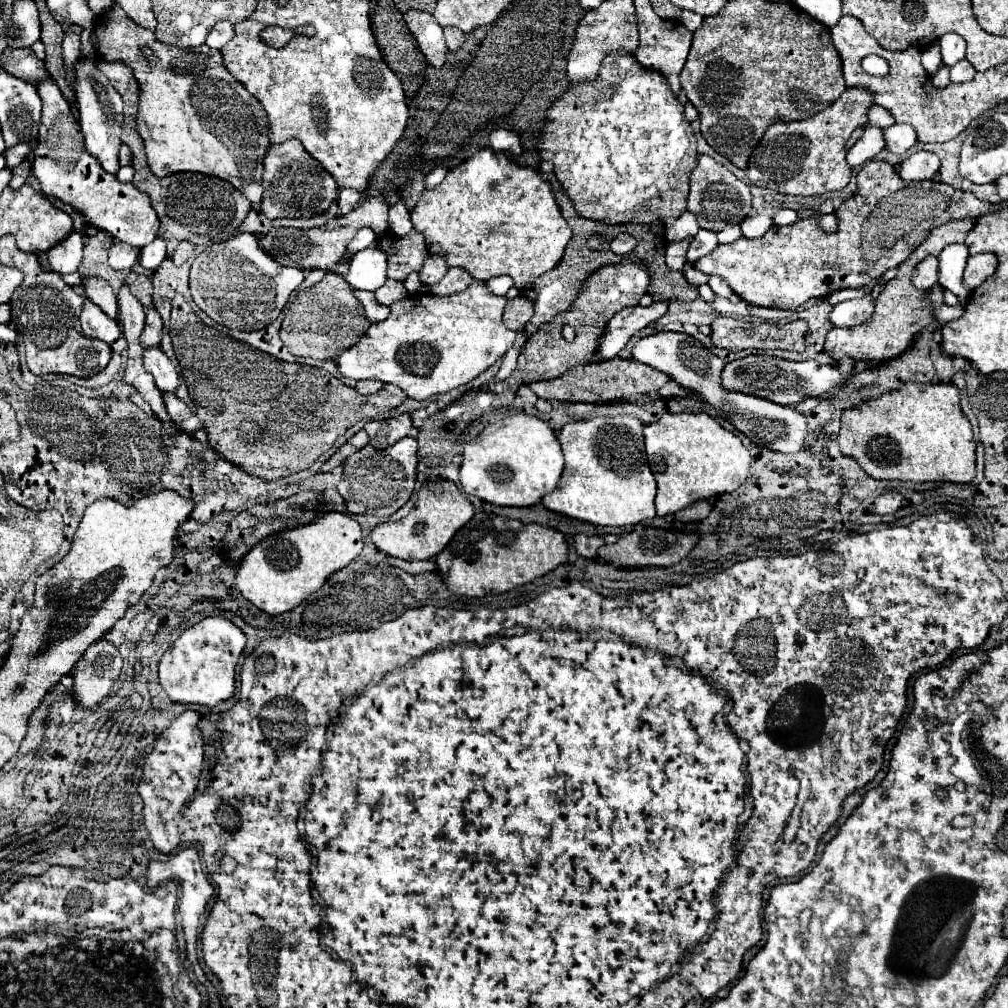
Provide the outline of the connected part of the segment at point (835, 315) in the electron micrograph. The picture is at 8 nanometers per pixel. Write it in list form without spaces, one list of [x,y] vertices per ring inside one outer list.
[[[865,294],[863,298],[839,302],[831,310],[831,322],[835,326],[857,326],[867,322],[873,316],[873,312],[875,312],[875,300],[871,298],[871,294]]]

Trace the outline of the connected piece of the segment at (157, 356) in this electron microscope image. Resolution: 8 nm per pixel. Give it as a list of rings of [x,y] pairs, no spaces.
[[[159,346],[145,348],[145,352],[143,352],[143,364],[145,364],[145,370],[149,374],[153,374],[155,384],[157,384],[157,388],[161,392],[175,392],[175,388],[177,388],[175,366],[171,364],[171,360],[167,358],[167,354]]]

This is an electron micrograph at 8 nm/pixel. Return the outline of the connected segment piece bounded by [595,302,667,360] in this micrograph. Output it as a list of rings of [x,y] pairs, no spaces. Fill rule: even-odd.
[[[653,302],[647,308],[631,306],[627,310],[619,310],[619,314],[615,314],[611,322],[607,322],[607,330],[603,330],[603,338],[599,338],[599,350],[595,350],[595,358],[601,360],[615,358],[631,340],[631,336],[635,336],[641,328],[659,320],[665,312],[667,312],[665,302],[657,304]]]

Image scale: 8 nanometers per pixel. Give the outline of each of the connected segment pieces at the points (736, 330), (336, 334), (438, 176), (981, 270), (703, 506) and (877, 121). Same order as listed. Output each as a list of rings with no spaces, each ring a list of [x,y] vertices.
[[[721,316],[711,324],[711,328],[713,328],[711,340],[717,348],[727,348],[727,350],[779,348],[795,352],[805,350],[805,334],[807,334],[805,320],[795,320],[785,326],[775,326],[765,322],[753,324]]]
[[[327,272],[319,284],[291,294],[279,336],[287,350],[295,356],[329,360],[357,344],[369,326],[371,322],[365,316],[363,304],[355,298],[353,288],[347,286],[341,274]]]
[[[441,166],[434,168],[427,176],[425,180],[425,188],[433,189],[435,186],[439,185],[447,175],[448,170]]]
[[[977,254],[967,260],[967,268],[963,274],[963,284],[967,290],[975,290],[985,278],[989,278],[995,272],[997,258],[995,254]]]
[[[703,500],[703,502],[695,502],[691,504],[689,508],[683,508],[675,514],[675,520],[679,522],[699,522],[699,520],[705,520],[707,514],[711,512],[713,504],[709,500]]]
[[[873,104],[873,106],[869,108],[867,118],[869,118],[869,124],[871,124],[871,126],[879,126],[879,128],[887,128],[887,126],[895,124],[895,120],[891,118],[891,112],[883,110],[883,108],[877,106],[877,104]]]

